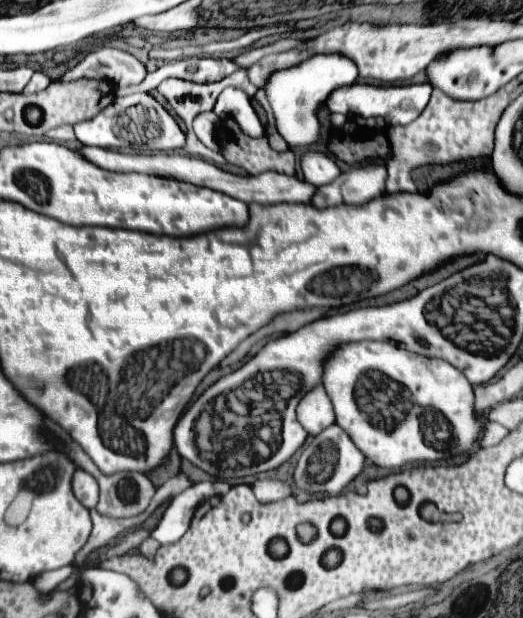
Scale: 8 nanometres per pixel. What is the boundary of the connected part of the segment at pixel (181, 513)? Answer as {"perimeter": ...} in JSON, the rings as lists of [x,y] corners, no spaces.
{"perimeter":[[[198,483],[178,497],[174,497],[166,508],[160,525],[152,531],[152,537],[162,545],[170,545],[180,541],[180,537],[188,531],[192,515],[196,507],[214,495],[212,483]]]}

